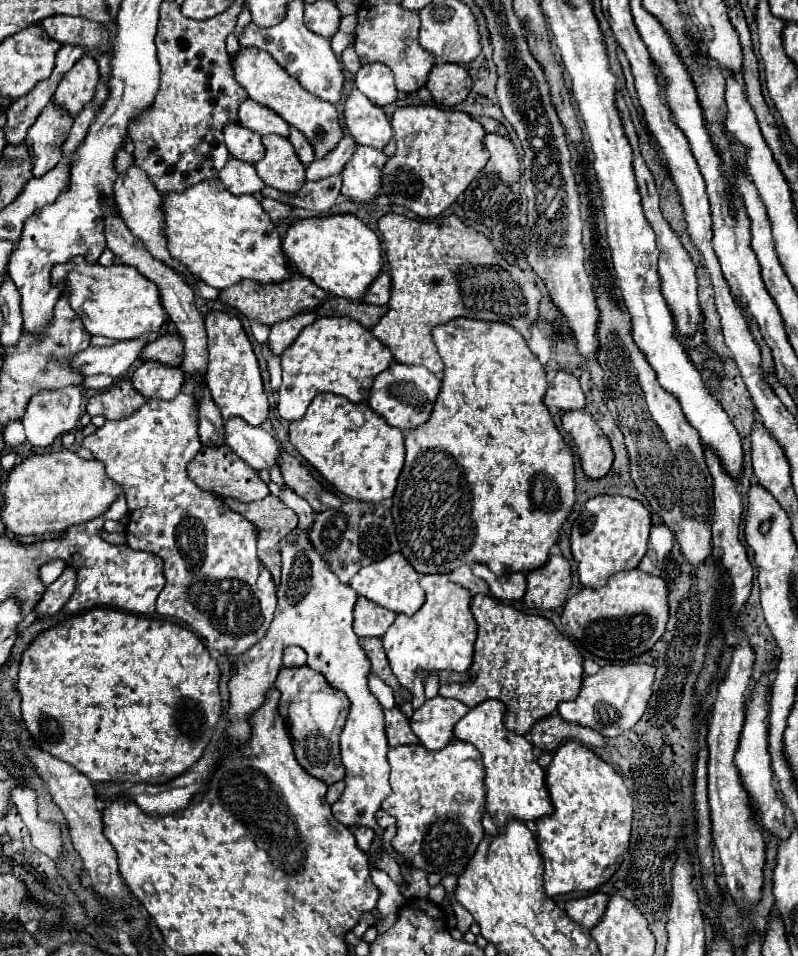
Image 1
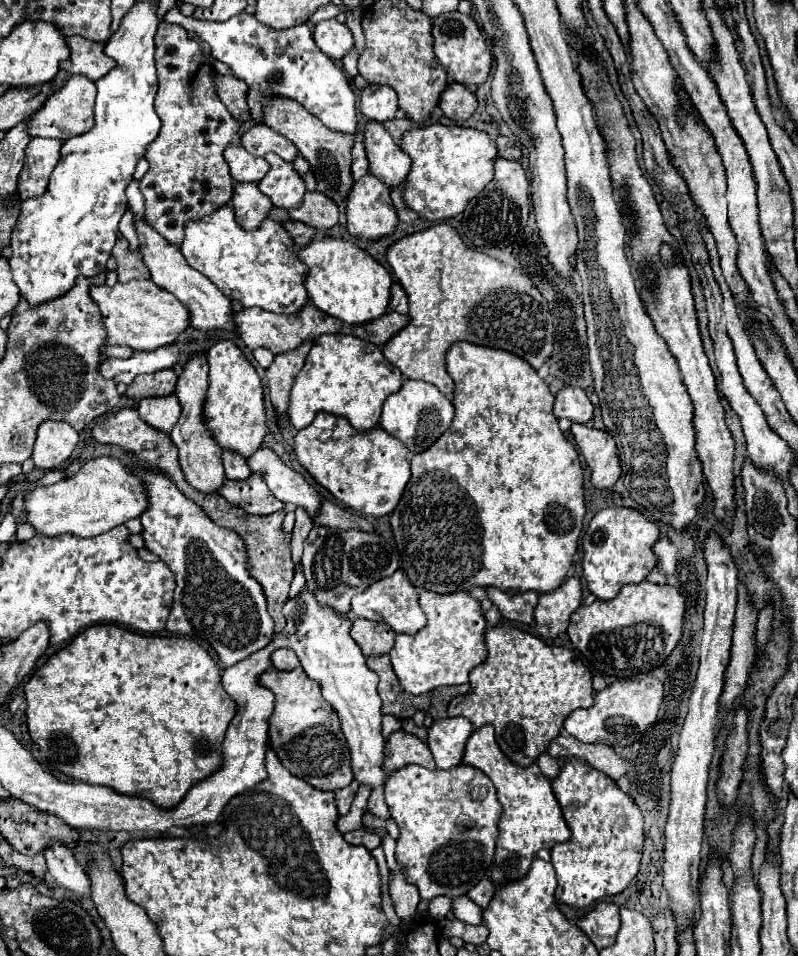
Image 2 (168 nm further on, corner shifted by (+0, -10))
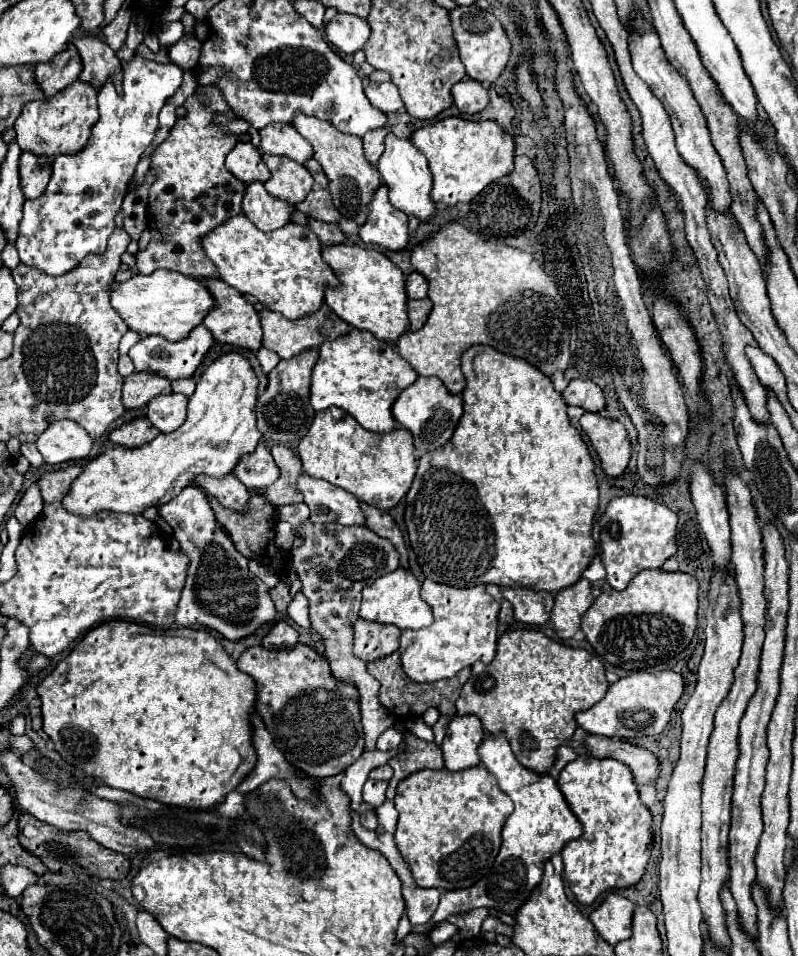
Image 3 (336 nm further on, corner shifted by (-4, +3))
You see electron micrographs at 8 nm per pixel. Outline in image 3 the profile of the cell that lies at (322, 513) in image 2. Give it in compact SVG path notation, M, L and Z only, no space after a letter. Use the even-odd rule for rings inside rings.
M361 503L361 507L363 507L363 513L365 513L365 517L367 517L367 527L369 527L371 531L375 531L377 535L389 539L389 541L395 545L395 549L399 551L399 555L401 555L401 557L399 557L401 565L403 565L405 569L409 569L409 563L407 563L407 547L405 547L403 535L401 535L401 531L399 531L397 523L393 521L393 517L391 517L389 513L385 513L385 511L377 509L377 507L365 505L365 503Z

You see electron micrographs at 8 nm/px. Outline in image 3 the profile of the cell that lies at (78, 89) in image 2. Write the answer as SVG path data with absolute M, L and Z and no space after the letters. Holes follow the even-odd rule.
M77 79L61 93L55 93L51 99L31 101L23 107L21 117L15 121L17 145L21 147L21 151L39 155L39 167L45 167L47 163L51 165L57 155L75 155L77 151L81 151L97 119L99 119L97 89Z

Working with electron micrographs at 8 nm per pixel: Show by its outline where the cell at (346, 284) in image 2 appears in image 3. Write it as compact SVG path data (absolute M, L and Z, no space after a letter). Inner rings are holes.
M349 243L323 247L323 259L341 281L341 289L325 293L325 303L339 319L353 325L355 329L371 331L381 341L395 343L403 333L407 333L409 317L405 275L397 265L393 265L375 249Z

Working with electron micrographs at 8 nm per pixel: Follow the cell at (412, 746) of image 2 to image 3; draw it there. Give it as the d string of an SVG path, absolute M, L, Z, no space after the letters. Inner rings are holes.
M411 733L405 735L405 741L407 741L407 749L389 761L389 765L395 769L395 775L391 777L386 790L389 801L393 801L399 781L409 777L411 773L421 771L421 769L433 769L433 771L443 769L443 753L441 753L439 745L417 739Z

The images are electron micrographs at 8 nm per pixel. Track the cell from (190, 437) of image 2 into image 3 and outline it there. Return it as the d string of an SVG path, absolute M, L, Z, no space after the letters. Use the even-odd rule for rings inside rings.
M207 475L197 477L197 485L203 487L211 497L215 497L223 507L229 507L237 513L245 513L247 501L249 501L249 489L239 483L233 475L227 475L223 479L213 479Z

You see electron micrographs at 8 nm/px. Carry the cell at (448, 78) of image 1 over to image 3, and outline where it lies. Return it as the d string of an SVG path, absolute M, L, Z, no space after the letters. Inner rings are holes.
M463 79L453 87L453 101L457 109L465 115L475 115L489 105L489 93L485 85L473 83L473 79Z

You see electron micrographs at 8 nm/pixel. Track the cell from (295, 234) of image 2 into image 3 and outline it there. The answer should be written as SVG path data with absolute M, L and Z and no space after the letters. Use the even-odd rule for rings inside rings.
M309 219L309 227L311 227L313 233L317 233L317 237L321 239L323 245L339 245L339 243L347 243L347 235L339 229L339 225Z

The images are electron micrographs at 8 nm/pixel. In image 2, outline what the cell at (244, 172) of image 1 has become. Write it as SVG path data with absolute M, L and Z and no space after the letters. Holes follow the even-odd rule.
M235 184L231 206L235 210L237 222L245 230L253 230L261 224L263 218L267 218L271 210L271 200L261 194L257 184Z

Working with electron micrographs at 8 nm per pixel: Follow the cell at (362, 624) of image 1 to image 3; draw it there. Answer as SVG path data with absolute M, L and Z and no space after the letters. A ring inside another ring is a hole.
M359 619L355 623L353 653L359 659L363 659L365 663L383 659L399 649L399 635L401 635L401 631L393 625L369 623L365 619Z

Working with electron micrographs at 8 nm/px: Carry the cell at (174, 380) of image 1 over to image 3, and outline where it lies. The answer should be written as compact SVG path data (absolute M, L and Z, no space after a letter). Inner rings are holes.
M181 393L157 395L147 405L147 419L161 433L171 433L183 425L185 411L187 411L187 397L185 395L181 395Z

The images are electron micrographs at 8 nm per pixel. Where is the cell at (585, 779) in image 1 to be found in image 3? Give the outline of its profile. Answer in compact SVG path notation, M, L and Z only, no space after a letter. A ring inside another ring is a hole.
M581 755L565 765L557 785L585 829L579 839L567 843L561 851L565 879L577 901L589 907L599 895L615 887L637 885L651 855L651 813L639 799L629 767L615 759Z

